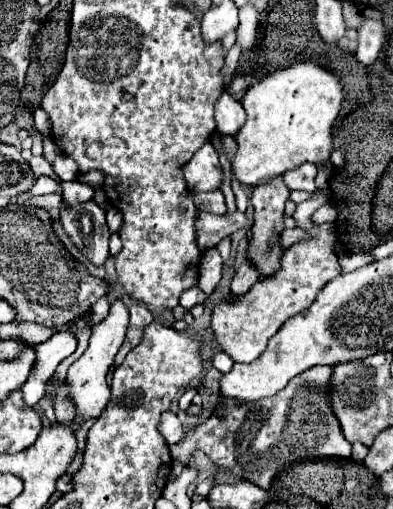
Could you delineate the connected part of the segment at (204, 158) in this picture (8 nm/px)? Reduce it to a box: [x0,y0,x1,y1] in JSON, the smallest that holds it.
[182,142,222,192]

